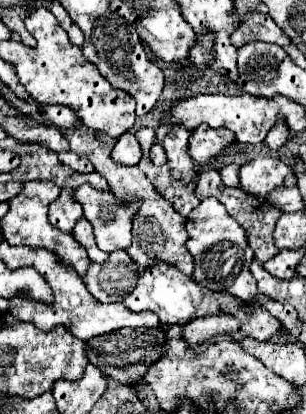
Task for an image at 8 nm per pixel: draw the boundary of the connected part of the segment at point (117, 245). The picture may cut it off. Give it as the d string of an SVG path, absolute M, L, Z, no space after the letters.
M90 184L76 188L72 196L82 204L84 218L94 226L96 244L100 250L114 252L132 242L132 218L136 216L140 202L122 206L112 192L98 192Z

